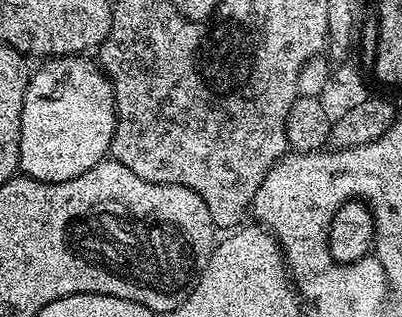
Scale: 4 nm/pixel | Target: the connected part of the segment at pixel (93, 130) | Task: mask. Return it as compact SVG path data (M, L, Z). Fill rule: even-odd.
M65 55L62 57L51 57L39 72L35 71L30 76L24 95L24 107L21 109L20 127L20 153L19 168L28 179L36 179L42 183L60 183L77 178L81 173L85 173L91 167L96 167L102 163L105 156L111 149L111 138L115 132L115 90L111 88L111 80L103 74L103 68L99 66L94 58L84 57L83 55Z

